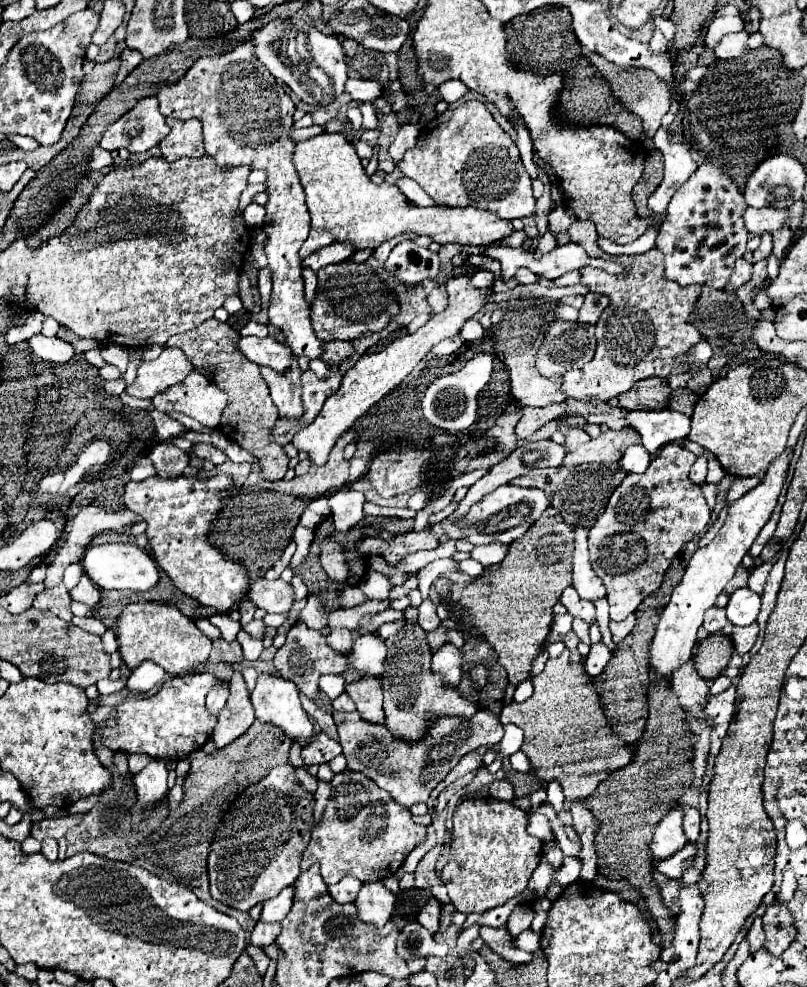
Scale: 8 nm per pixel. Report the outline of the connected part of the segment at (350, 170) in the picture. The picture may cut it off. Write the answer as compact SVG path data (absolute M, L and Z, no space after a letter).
M320 134L310 140L296 142L292 162L306 190L306 204L312 216L310 236L298 252L300 260L322 250L324 246L330 246L332 242L348 242L356 250L364 250L376 248L404 232L430 236L438 244L456 242L462 246L488 246L514 232L514 228L506 220L492 218L492 214L488 214L486 210L442 206L420 208L410 204L394 184L384 182L376 186L364 174L360 158L354 146L346 142L344 134Z

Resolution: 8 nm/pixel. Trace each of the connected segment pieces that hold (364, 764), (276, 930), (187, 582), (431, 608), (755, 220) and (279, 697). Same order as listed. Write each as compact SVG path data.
M478 710L470 720L466 718L440 718L436 722L436 726L428 732L428 736L422 742L416 744L408 744L402 740L396 740L386 726L372 726L370 722L364 722L360 718L360 714L356 712L334 712L334 722L338 726L338 736L340 736L340 744L342 744L342 754L348 760L348 766L352 770L358 770L362 774L366 774L368 778L372 778L382 790L390 792L392 798L396 798L396 802L402 802L402 806L410 808L416 802L426 802L430 792L446 778L446 774L458 764L458 760L466 754L476 750L478 746L492 746L498 744L502 738L502 724L498 720L498 716L494 716L492 712L486 710Z
M256 922L252 934L250 934L250 944L266 948L276 940L276 934L280 934L280 924L264 924Z
M224 474L198 480L198 478L160 478L150 476L142 482L130 480L124 486L124 504L128 510L142 516L150 528L148 542L156 562L166 570L178 590L198 600L204 606L212 606L220 612L234 608L246 596L250 578L238 562L228 560L220 550L206 542L210 524L222 506L222 498L228 496L232 480Z
M428 598L418 606L418 626L424 630L434 630L438 628L438 624L440 624L440 618L436 616L436 606Z
M746 208L744 210L744 224L746 230L752 234L762 234L762 232L774 232L780 230L786 224L788 216L784 210L778 208Z
M260 674L258 676L258 682L256 682L256 688L254 692L250 694L252 698L252 706L254 706L254 712L256 712L256 718L260 722L268 722L268 724L274 724L278 726L288 738L292 738L294 742L300 740L302 744L308 744L312 738L314 738L314 724L310 722L308 714L304 712L302 704L300 704L300 692L296 690L296 684L294 682L288 682L284 678L278 678L278 676L270 676L270 674Z

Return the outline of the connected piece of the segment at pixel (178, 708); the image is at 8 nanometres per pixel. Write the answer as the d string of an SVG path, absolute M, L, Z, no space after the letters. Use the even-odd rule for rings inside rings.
M206 672L166 680L154 696L124 700L108 720L102 732L102 744L110 750L142 752L152 758L184 758L201 748L201 738L209 738L217 724L206 709L206 695L218 684L218 678Z

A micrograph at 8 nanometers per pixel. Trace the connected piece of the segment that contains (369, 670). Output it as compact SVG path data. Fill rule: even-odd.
M362 634L354 640L352 648L344 654L354 672L358 672L360 676L374 676L374 678L382 678L384 674L384 664L386 664L386 640L378 634Z

